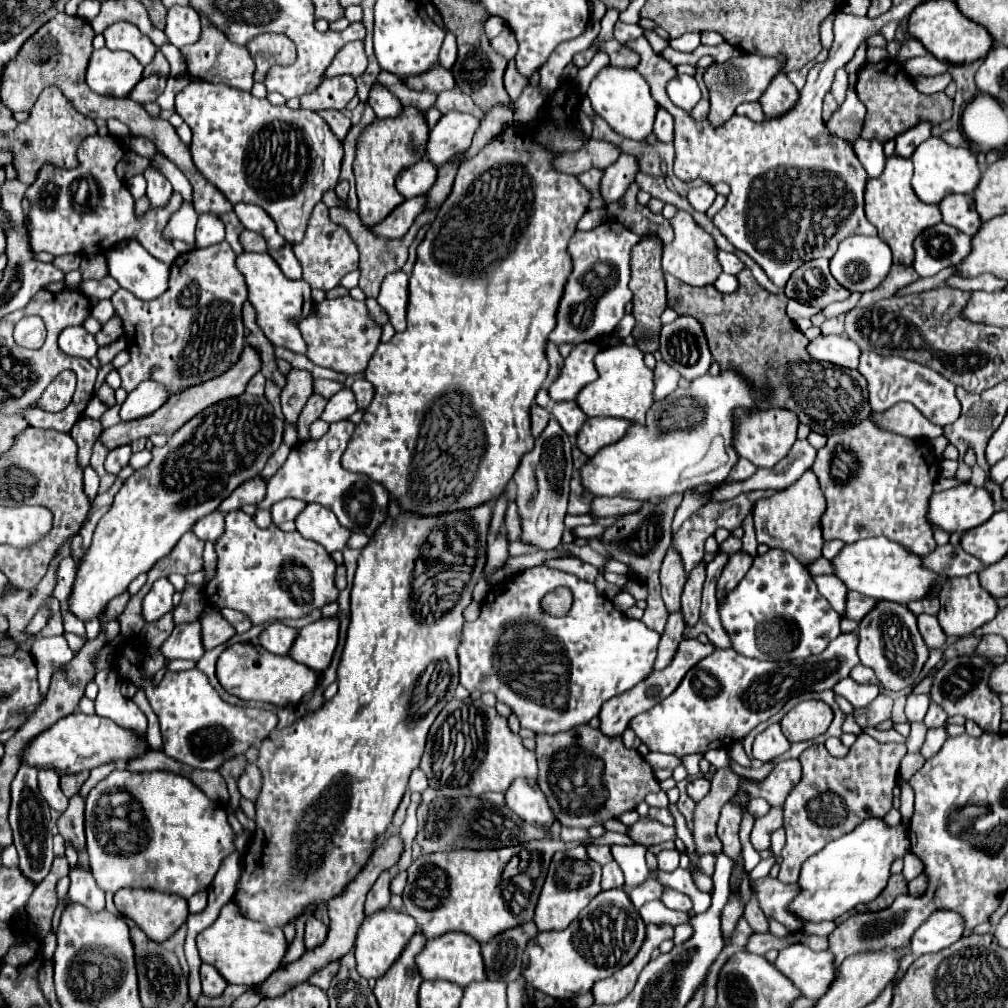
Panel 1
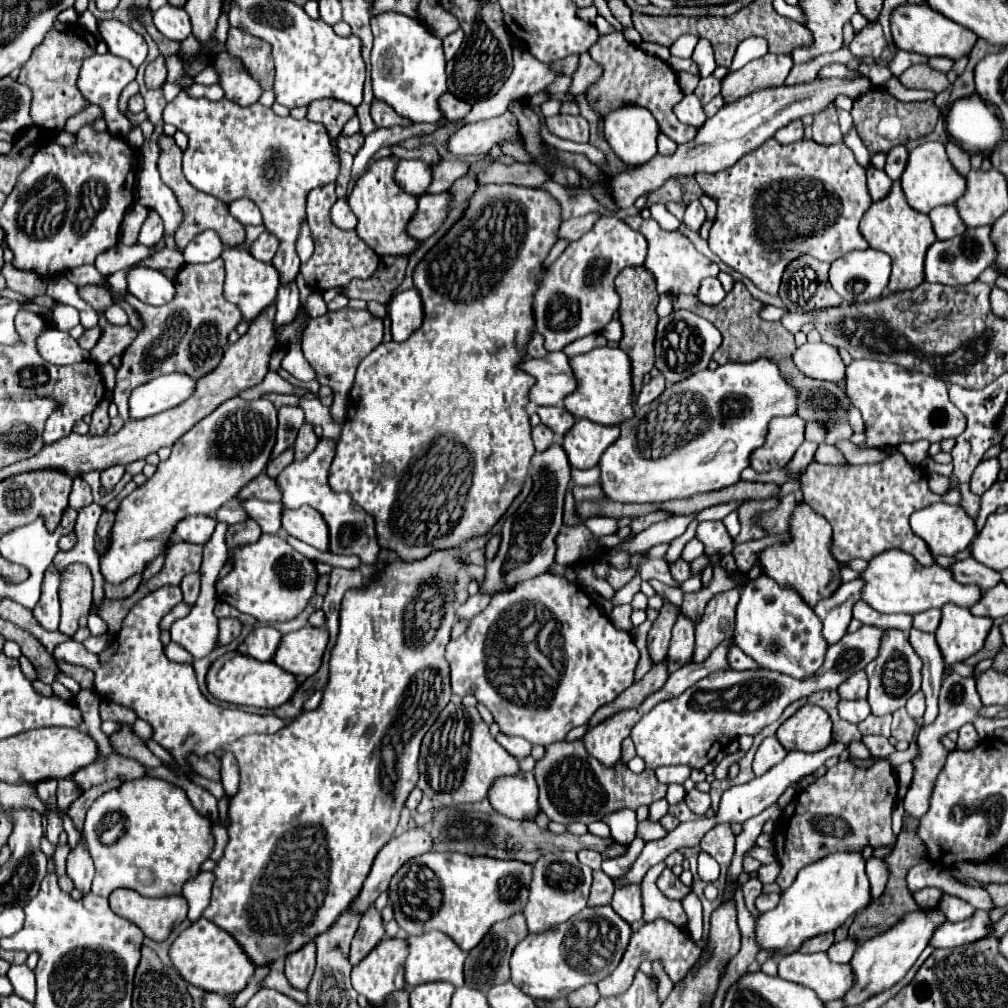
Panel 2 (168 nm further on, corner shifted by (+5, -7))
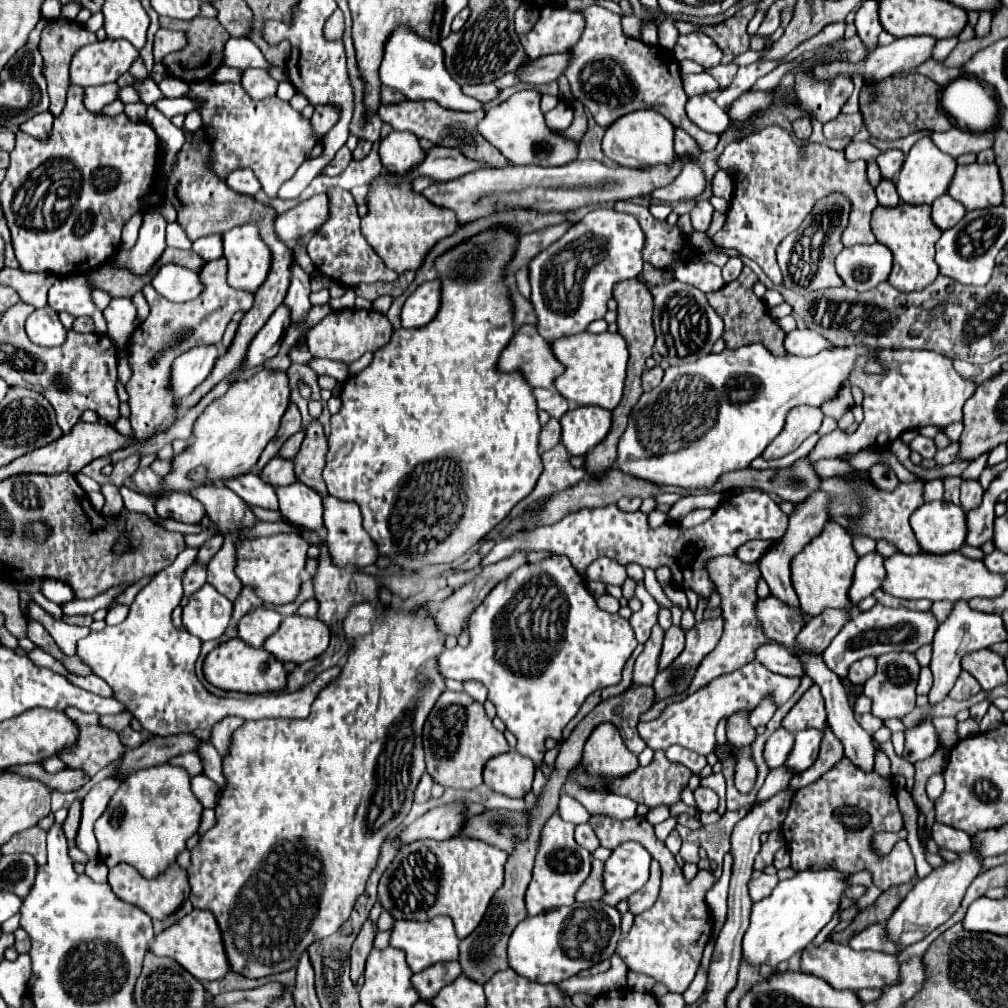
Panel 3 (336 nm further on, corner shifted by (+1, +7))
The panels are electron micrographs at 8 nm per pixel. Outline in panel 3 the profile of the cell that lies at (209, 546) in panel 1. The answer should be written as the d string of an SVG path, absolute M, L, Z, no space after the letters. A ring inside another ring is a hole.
M205 583L183 607L183 625L201 641L213 641L225 633L231 619L231 609L231 601L217 593L211 583Z

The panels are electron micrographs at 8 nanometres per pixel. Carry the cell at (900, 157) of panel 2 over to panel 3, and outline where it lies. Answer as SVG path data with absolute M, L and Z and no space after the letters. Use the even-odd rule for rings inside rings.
M887 149L885 153L881 153L881 155L877 157L877 165L879 165L879 169L881 169L881 177L895 179L897 173L901 171L903 159L905 159L905 153L899 151L899 149Z

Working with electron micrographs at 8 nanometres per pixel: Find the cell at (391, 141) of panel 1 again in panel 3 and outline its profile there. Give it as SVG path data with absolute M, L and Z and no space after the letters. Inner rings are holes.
M383 171L379 173L371 185L367 195L367 215L361 219L361 233L375 249L375 253L385 261L385 265L397 273L405 269L417 269L425 257L425 253L441 239L457 229L457 219L447 209L441 209L427 201L423 195L415 193L411 181L405 177L397 177L395 173ZM395 179L401 179L397 185Z

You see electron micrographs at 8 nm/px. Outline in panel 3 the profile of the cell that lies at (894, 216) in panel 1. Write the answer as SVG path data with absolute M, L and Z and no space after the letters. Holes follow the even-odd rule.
M903 201L899 205L895 205L895 209L879 205L871 215L871 229L873 229L873 235L877 237L877 241L887 245L893 253L893 271L889 275L889 283L895 289L921 291L921 289L925 289L925 285L929 285L939 275L939 267L935 263L935 243L941 237L941 229L931 219L931 205L905 205Z

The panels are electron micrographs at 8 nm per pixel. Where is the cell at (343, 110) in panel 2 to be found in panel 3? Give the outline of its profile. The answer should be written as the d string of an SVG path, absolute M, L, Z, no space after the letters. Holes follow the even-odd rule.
M317 105L311 121L313 121L313 129L317 129L317 137L323 137L339 121L339 107Z

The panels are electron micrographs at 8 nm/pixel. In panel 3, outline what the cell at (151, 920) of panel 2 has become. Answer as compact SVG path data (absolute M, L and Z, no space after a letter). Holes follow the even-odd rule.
M119 863L115 865L111 871L109 871L109 885L113 889L113 893L125 901L125 903L131 903L139 909L143 909L149 917L153 919L165 919L169 915L173 915L185 899L189 899L189 893L191 893L191 885L189 885L189 879L187 879L187 871L181 869L177 863L171 865L161 877L157 879L145 879L141 877L133 867L129 867L127 863Z

